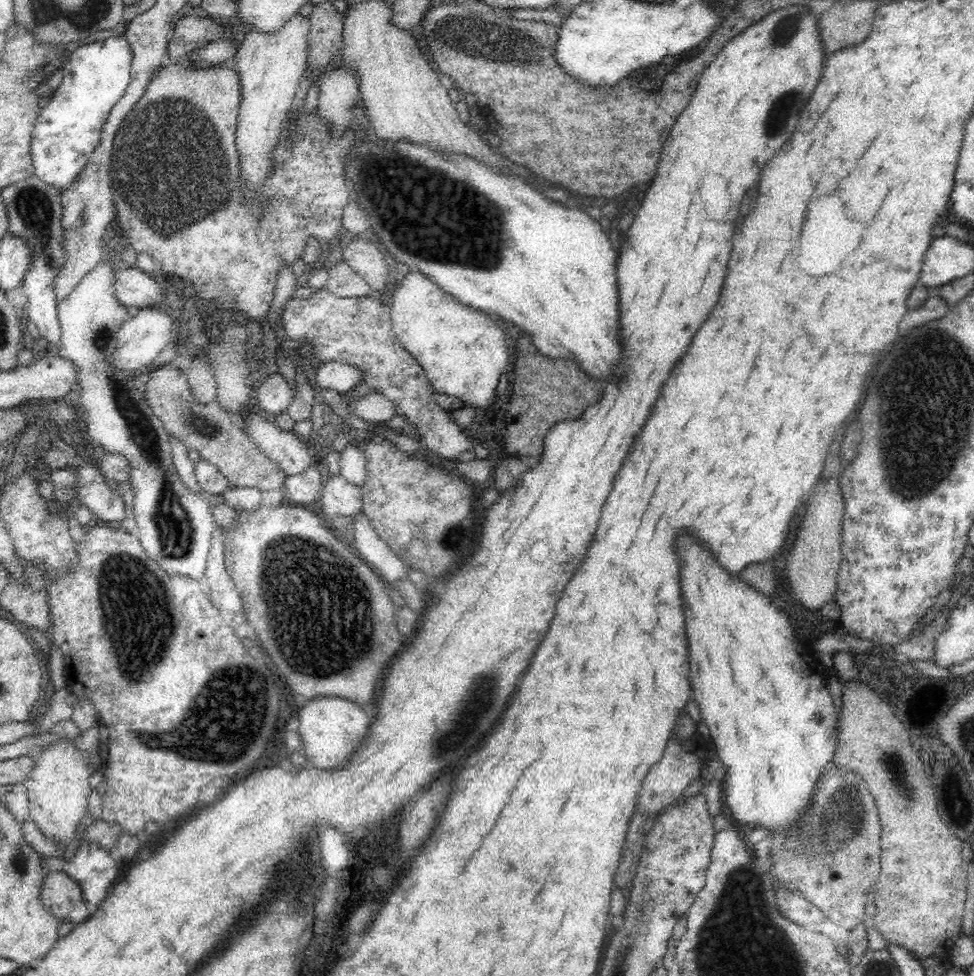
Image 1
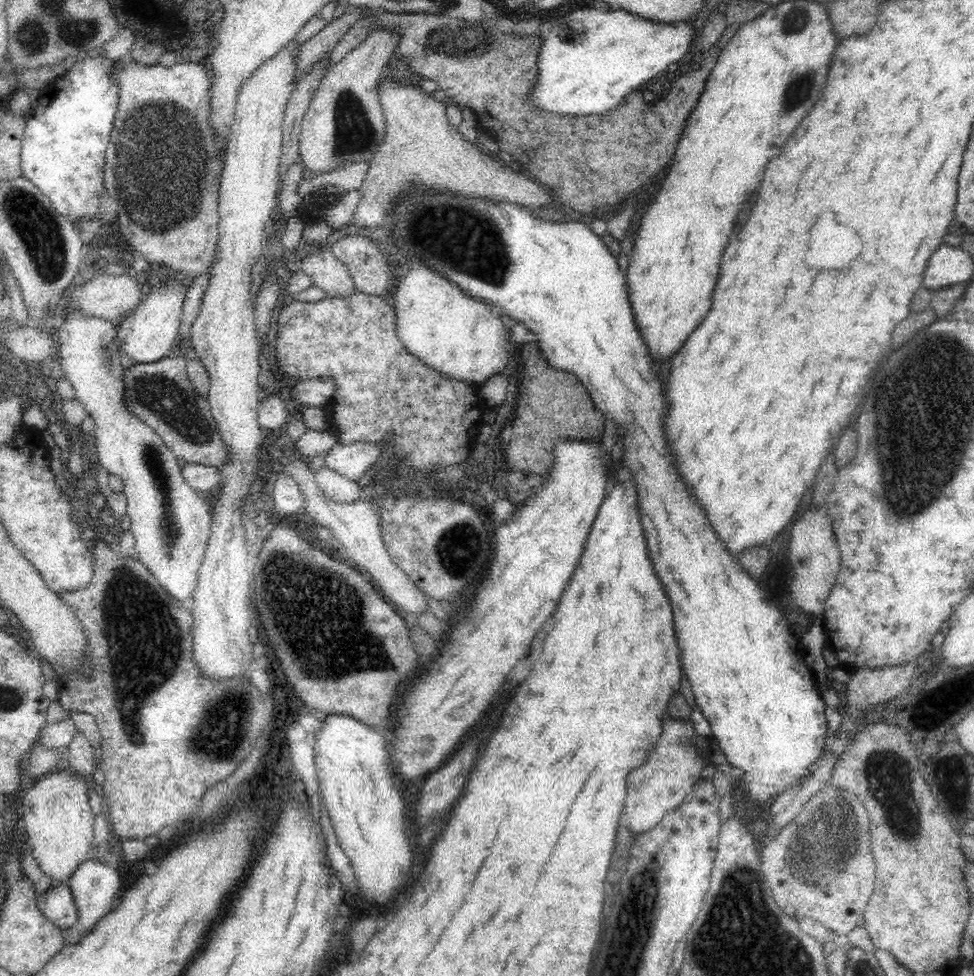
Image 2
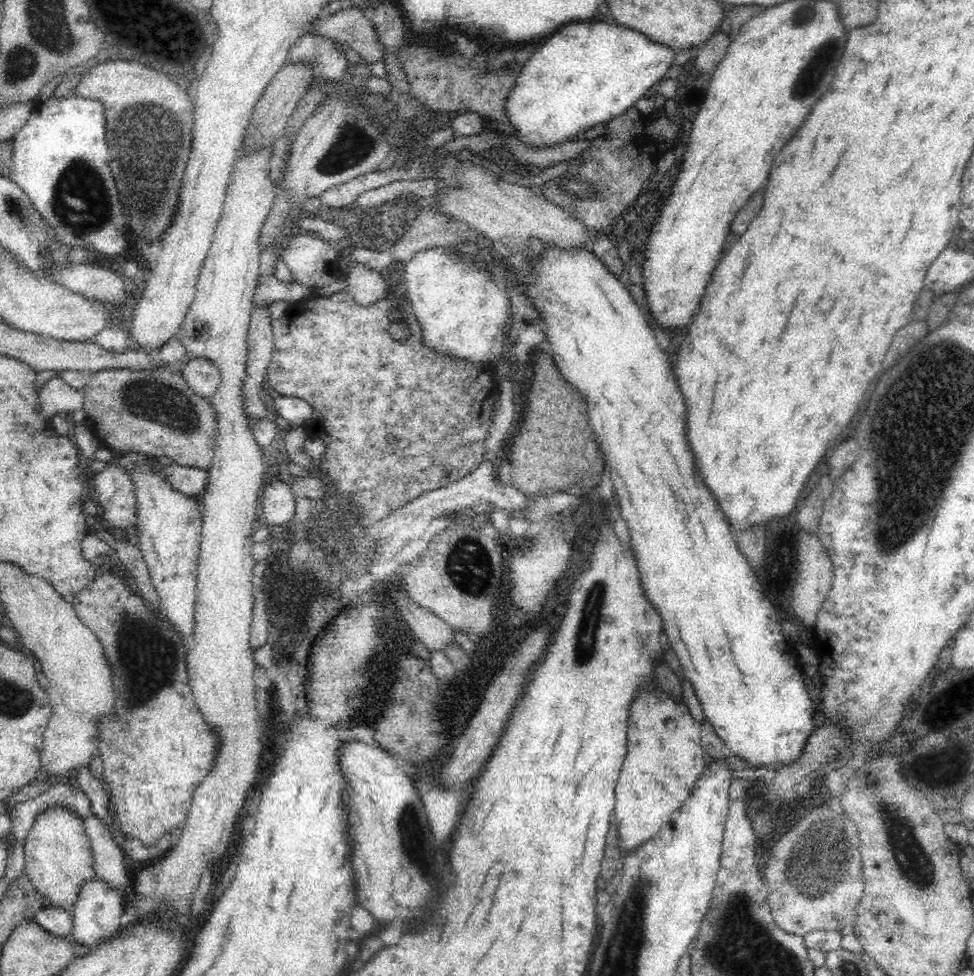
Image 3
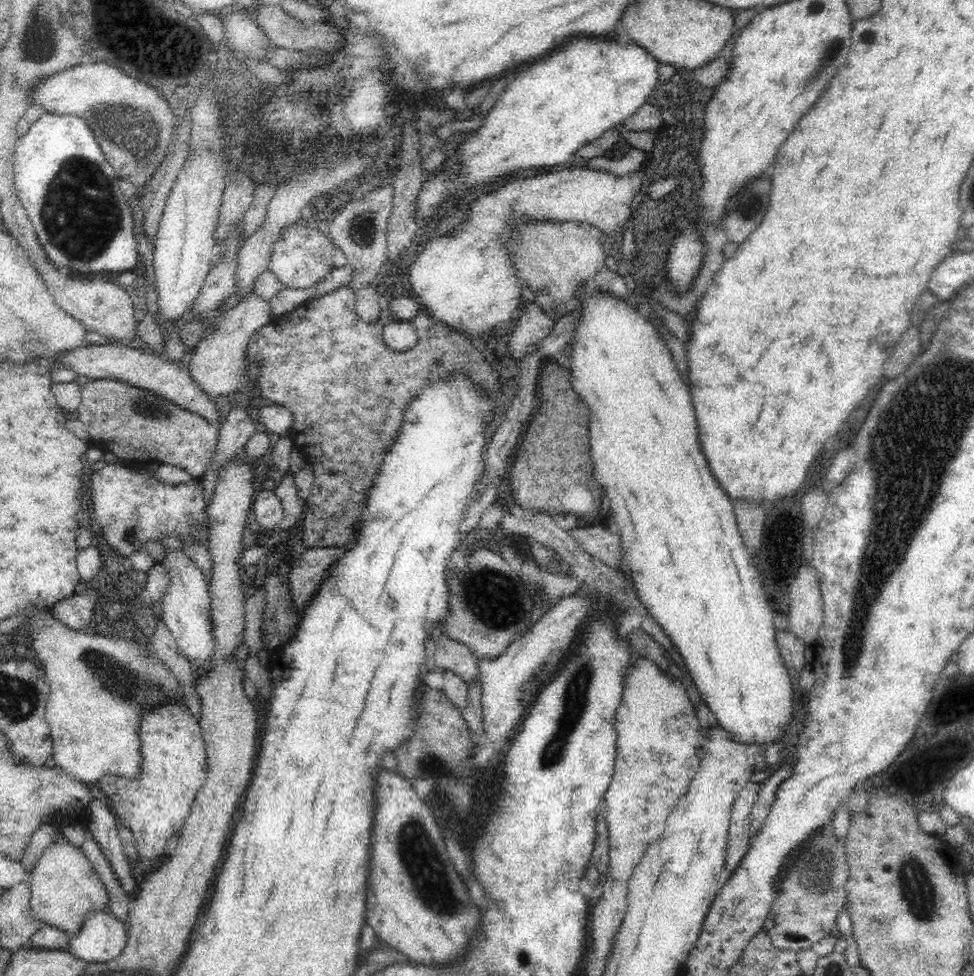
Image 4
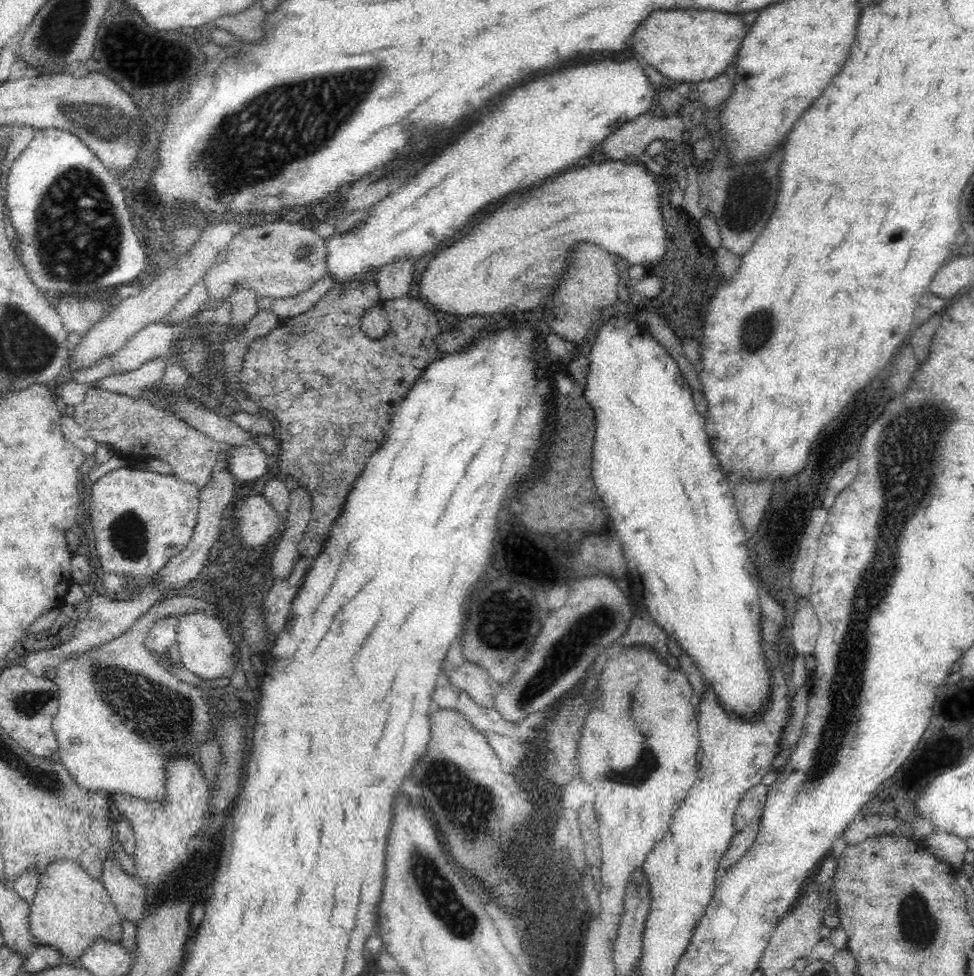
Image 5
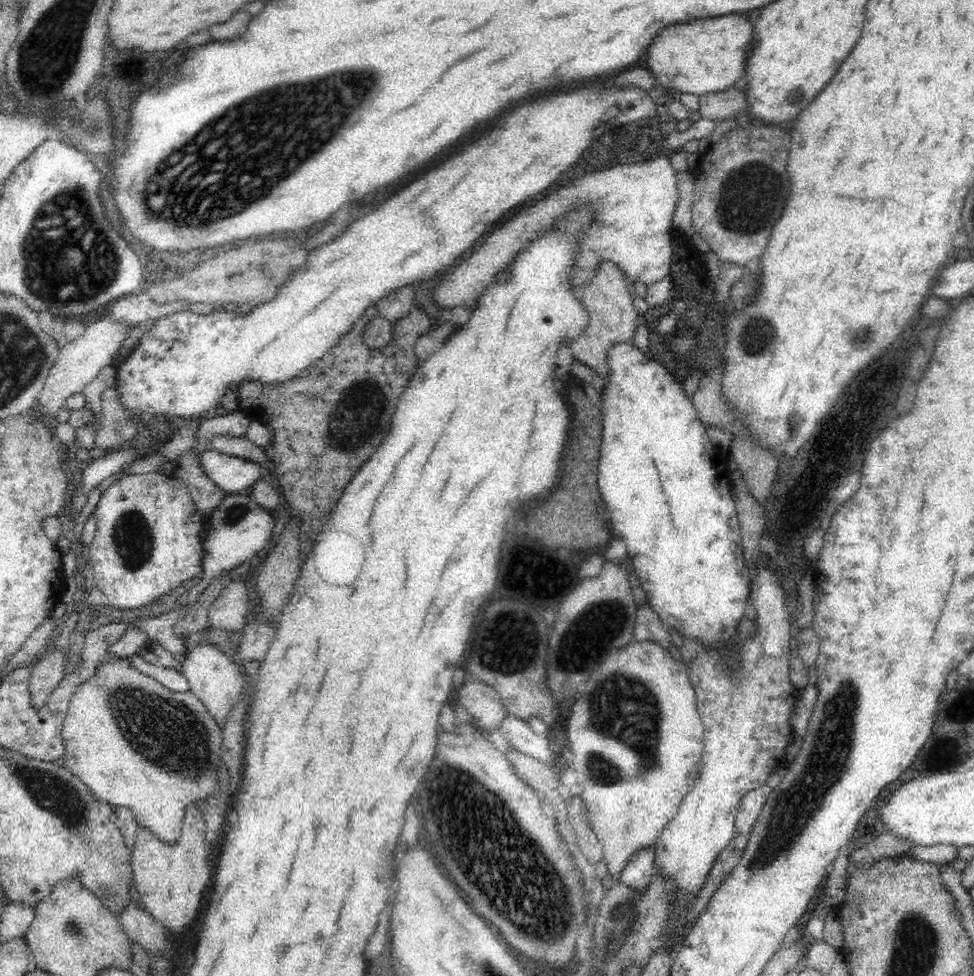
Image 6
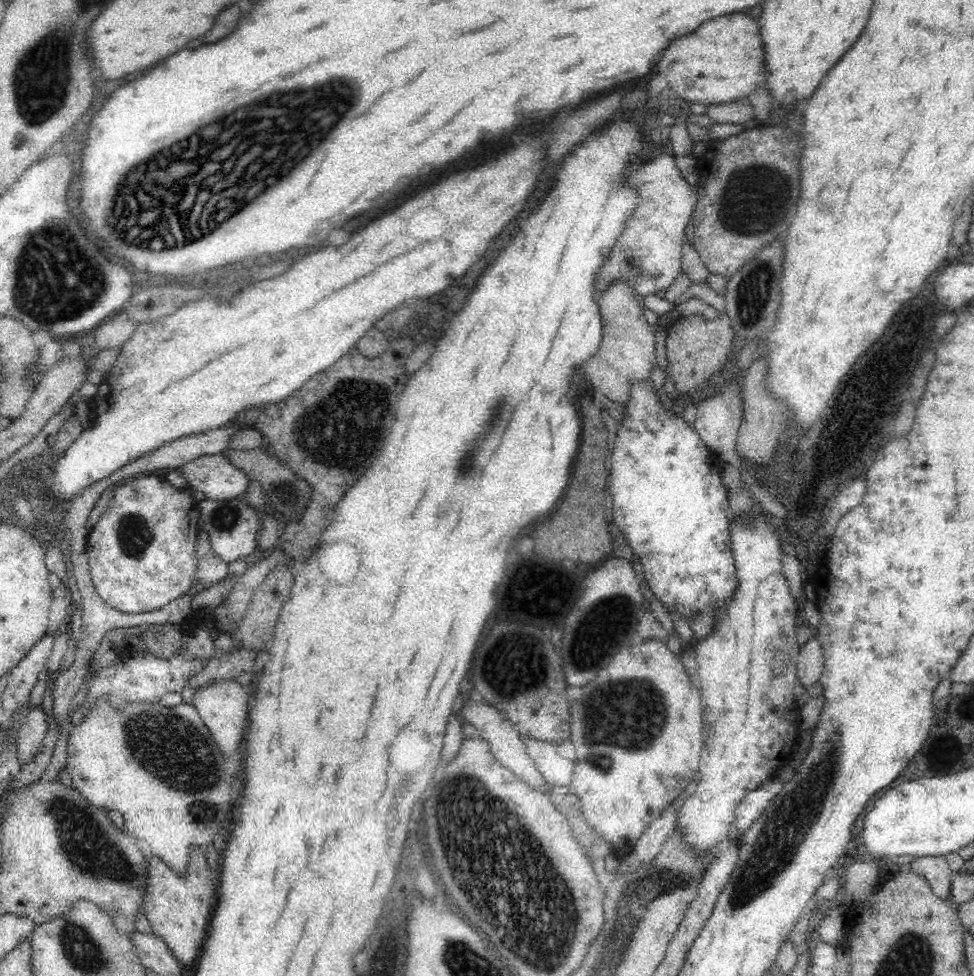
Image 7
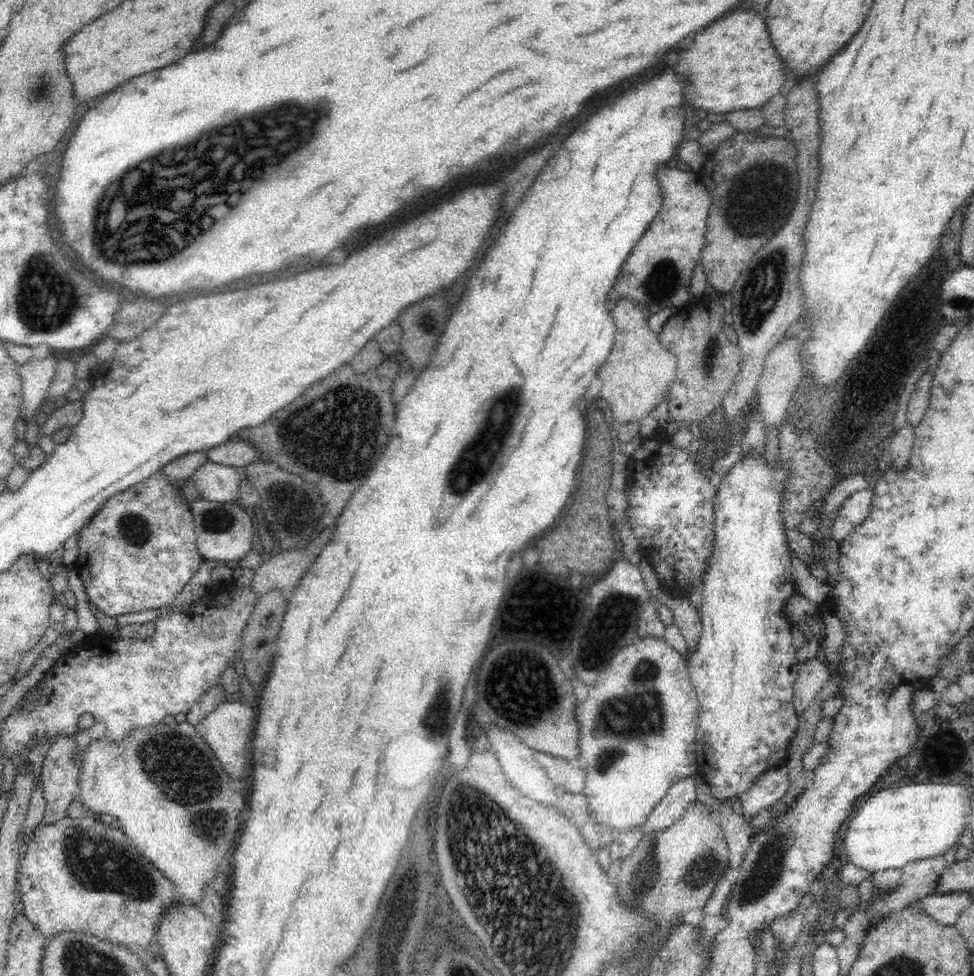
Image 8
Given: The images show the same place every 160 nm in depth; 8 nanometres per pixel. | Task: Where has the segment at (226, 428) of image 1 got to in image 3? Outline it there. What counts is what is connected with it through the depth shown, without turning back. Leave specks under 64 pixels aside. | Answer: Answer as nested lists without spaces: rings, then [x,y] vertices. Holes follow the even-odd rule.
[[[166,365],[155,371],[104,370],[92,373],[81,389],[85,424],[102,446],[121,453],[142,453],[151,457],[167,456],[182,467],[209,470],[214,454],[217,422],[208,399],[198,396],[181,375],[181,367]]]

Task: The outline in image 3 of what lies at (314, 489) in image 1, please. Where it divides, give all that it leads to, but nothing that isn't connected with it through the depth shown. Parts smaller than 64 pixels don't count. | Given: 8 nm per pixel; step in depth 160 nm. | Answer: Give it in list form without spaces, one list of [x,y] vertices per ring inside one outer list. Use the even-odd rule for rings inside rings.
[[[279,479],[272,480],[272,484],[265,486],[261,498],[261,507],[265,522],[276,526],[276,524],[287,523],[296,508],[296,499],[290,491],[290,485]]]

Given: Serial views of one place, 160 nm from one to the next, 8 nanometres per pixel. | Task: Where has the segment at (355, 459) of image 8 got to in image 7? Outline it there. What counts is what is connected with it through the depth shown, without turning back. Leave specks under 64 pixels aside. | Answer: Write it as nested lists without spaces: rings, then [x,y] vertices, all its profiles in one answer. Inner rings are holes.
[[[410,337],[394,338],[390,341],[389,348],[385,350],[381,357],[368,360],[361,356],[360,351],[354,347],[349,350],[346,356],[342,356],[334,365],[329,366],[328,370],[314,375],[308,382],[304,383],[292,396],[285,401],[262,407],[261,409],[246,409],[238,413],[235,422],[242,429],[254,430],[262,438],[268,440],[268,451],[284,466],[309,482],[311,486],[311,501],[303,514],[299,523],[287,523],[282,536],[277,540],[278,546],[285,550],[296,565],[303,566],[312,556],[317,548],[322,533],[330,526],[335,516],[338,503],[342,500],[345,492],[368,470],[384,448],[386,437],[391,434],[391,426],[397,416],[397,408],[401,394],[407,385],[407,376],[404,373],[406,360],[415,348]],[[336,392],[336,414],[322,414],[318,416],[316,412],[326,410],[326,400]]]

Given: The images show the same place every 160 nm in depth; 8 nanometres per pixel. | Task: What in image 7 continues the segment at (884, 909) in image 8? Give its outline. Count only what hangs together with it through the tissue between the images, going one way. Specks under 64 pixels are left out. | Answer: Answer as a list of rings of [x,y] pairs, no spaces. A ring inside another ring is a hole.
[[[945,856],[916,857],[907,868],[928,881],[928,887],[936,898],[948,899],[953,872],[948,867]]]

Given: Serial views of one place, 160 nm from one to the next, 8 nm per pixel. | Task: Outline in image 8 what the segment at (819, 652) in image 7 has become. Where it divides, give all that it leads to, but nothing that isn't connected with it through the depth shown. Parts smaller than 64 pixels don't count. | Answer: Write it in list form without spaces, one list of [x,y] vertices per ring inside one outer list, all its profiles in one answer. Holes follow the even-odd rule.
[[[816,658],[799,664],[792,694],[796,717],[801,717],[801,714],[811,705],[811,702],[831,677],[832,673],[827,664]]]

